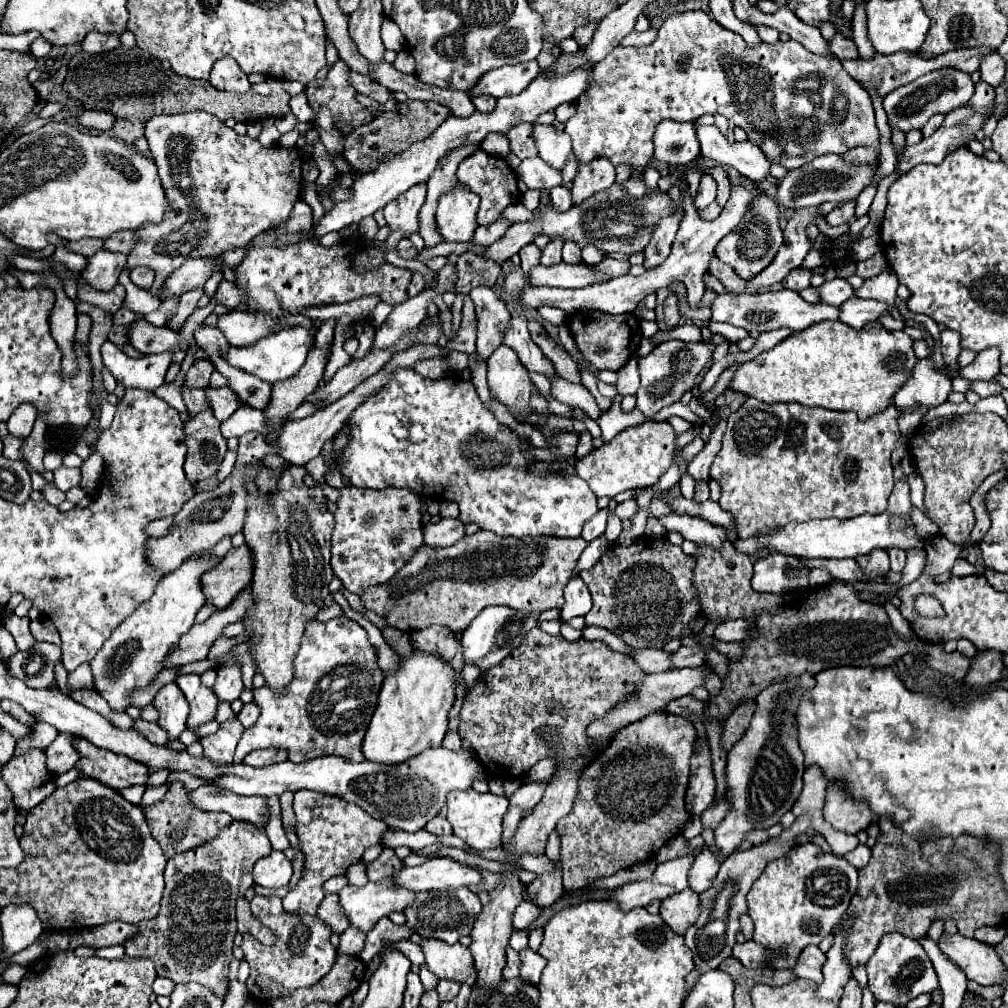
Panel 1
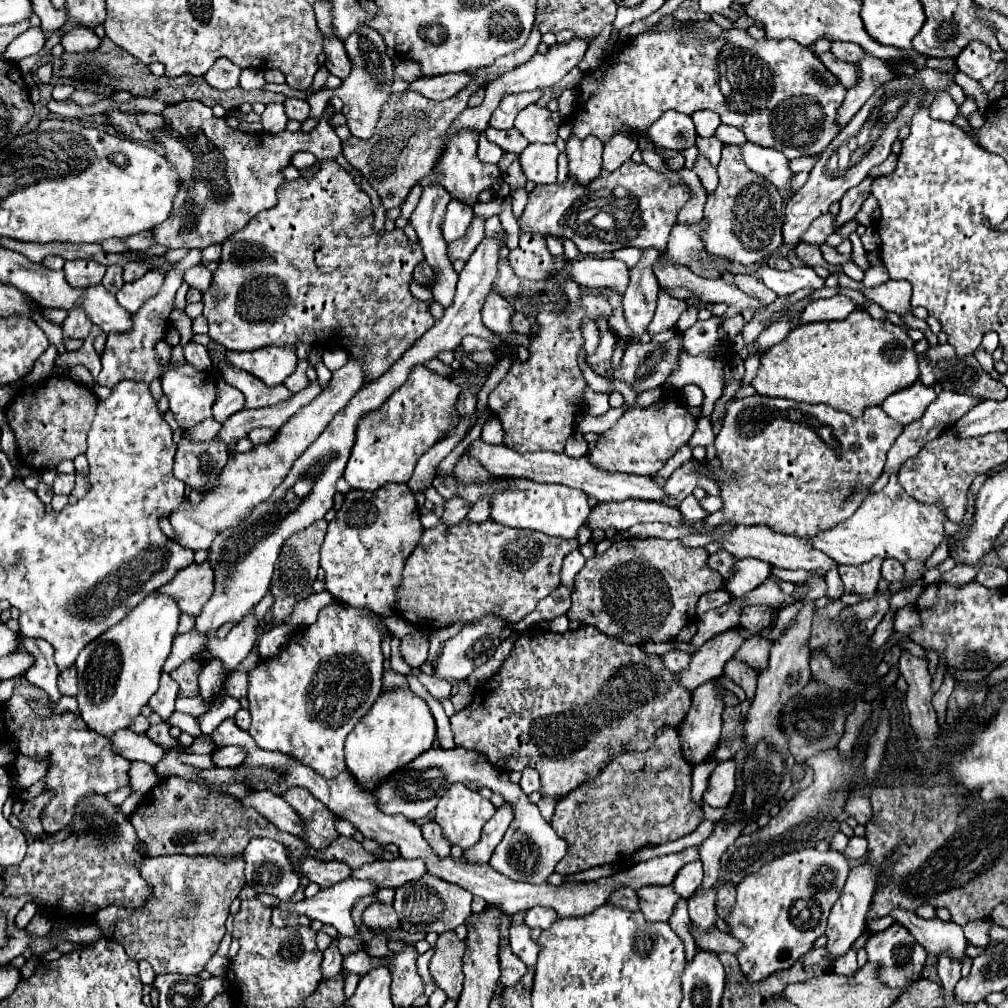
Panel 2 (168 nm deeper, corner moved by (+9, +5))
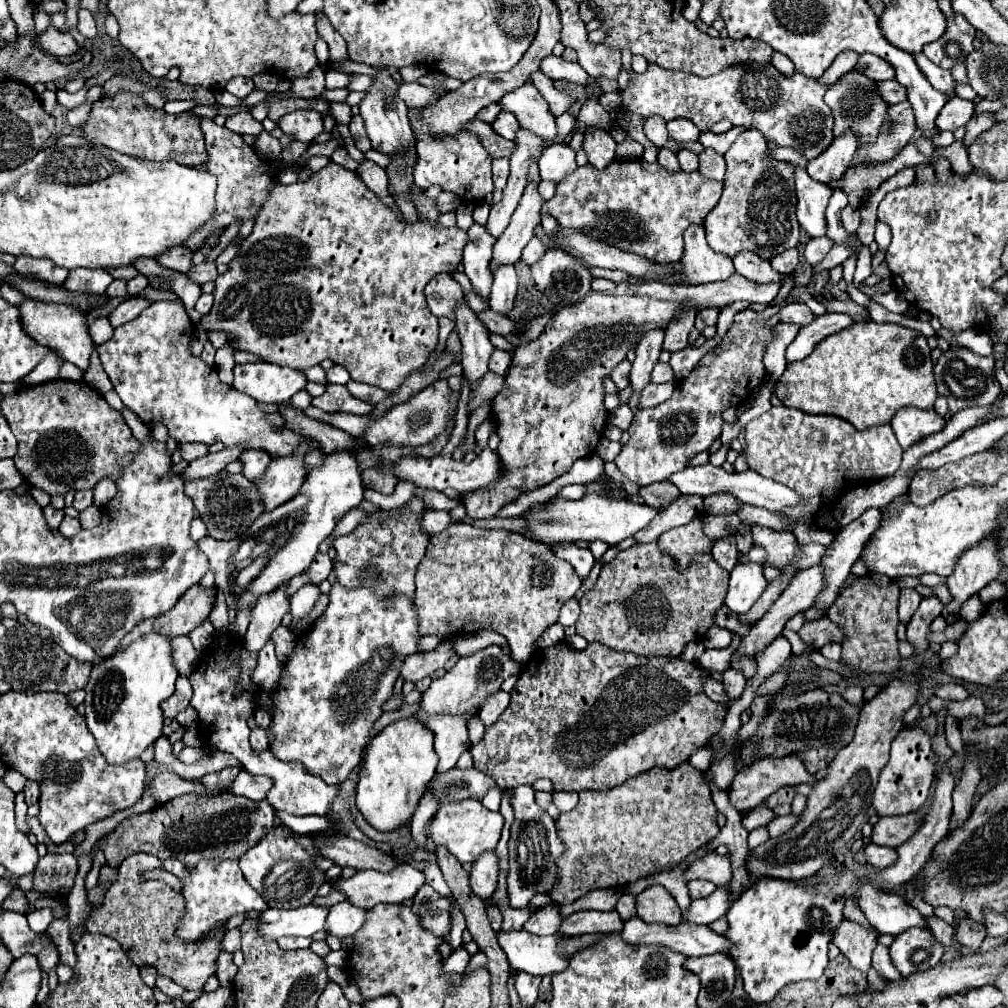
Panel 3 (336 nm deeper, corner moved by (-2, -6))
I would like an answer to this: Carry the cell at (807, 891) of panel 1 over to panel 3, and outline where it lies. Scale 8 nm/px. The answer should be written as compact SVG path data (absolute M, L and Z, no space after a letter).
M761 879L751 889L743 891L741 897L729 907L725 915L729 927L723 937L731 941L731 949L727 951L735 961L747 995L755 1003L771 1001L785 985L805 979L819 979L829 963L827 945L843 919L843 903L837 893L827 885L797 885L793 881L783 879Z

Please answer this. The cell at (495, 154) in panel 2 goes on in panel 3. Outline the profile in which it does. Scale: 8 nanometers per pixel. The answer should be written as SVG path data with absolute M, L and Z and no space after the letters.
M493 159L493 183L495 189L503 189L509 179L509 159Z

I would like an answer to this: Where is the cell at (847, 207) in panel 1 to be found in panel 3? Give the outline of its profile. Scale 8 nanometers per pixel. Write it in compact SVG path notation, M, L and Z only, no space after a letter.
M819 237L819 239L811 239L807 245L805 245L805 261L809 265L817 265L819 261L823 261L823 257L829 253L829 249L833 247L833 241L829 237Z

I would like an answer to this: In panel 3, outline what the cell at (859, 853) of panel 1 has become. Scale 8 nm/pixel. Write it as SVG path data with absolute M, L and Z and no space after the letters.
M867 845L865 847L865 857L867 857L867 863L871 863L873 867L877 869L885 869L889 865L895 863L897 859L897 851L891 849L891 847L885 847L885 845Z

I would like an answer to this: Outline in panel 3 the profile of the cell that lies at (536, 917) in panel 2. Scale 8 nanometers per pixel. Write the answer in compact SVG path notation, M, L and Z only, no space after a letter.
M577 911L569 915L559 933L563 935L585 935L585 933L617 933L623 927L623 919L619 919L617 911Z

